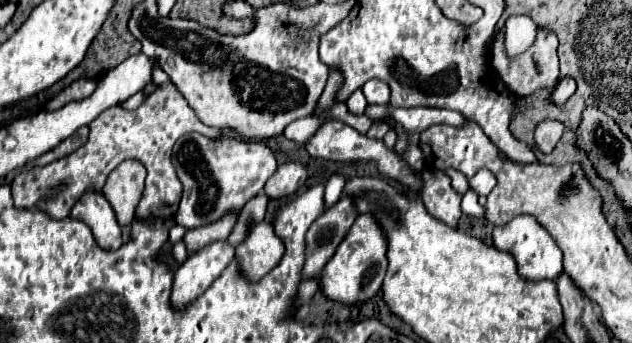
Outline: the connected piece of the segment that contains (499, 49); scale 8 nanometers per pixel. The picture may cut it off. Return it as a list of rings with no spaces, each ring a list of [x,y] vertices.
[[[503,30],[495,36],[495,44],[493,44],[493,68],[497,70],[499,78],[507,84],[507,88],[517,94],[517,96],[527,96],[531,92],[535,92],[537,88],[543,88],[543,86],[553,86],[559,78],[559,58],[557,58],[557,36],[549,30],[539,30],[537,32],[537,40],[535,44],[523,54],[519,56],[517,60],[511,60],[507,58],[505,54],[505,48],[503,48]]]

